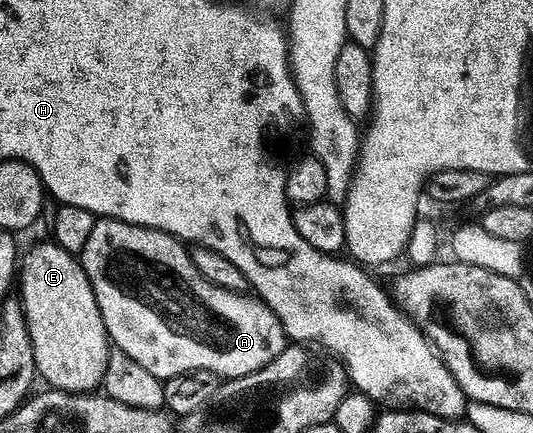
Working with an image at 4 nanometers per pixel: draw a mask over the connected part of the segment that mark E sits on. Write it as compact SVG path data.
M45 239L25 257L23 254L18 293L19 289L35 372L40 372L51 388L65 389L68 393L87 395L99 390L104 383L110 342L84 266L55 241Z

